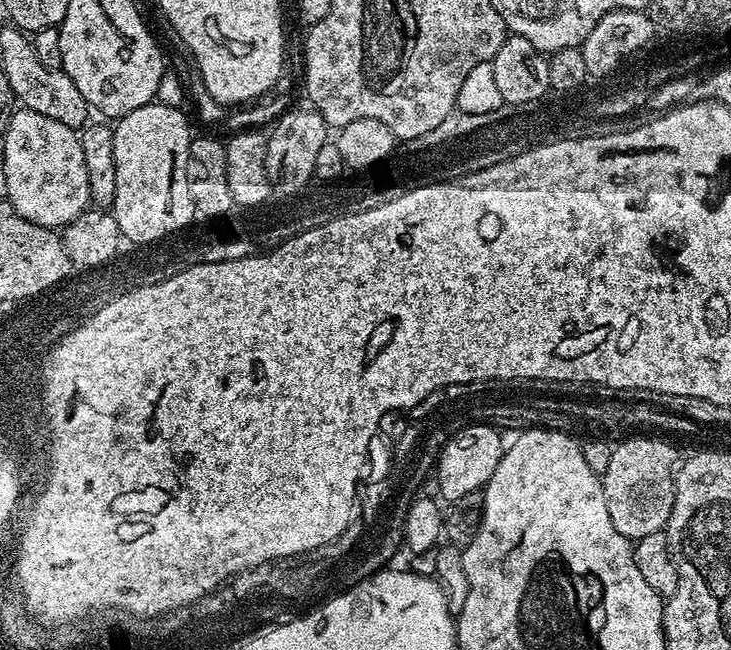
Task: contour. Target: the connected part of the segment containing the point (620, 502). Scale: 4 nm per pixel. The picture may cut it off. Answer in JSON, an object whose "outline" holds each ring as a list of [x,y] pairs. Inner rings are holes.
{"outline":[[[633,434],[621,439],[613,447],[610,454],[610,466],[606,466],[606,470],[602,473],[602,483],[606,494],[606,510],[610,510],[610,522],[614,522],[614,530],[618,530],[618,534],[635,542],[646,534],[664,532],[667,529],[676,494],[676,489],[671,486],[671,476],[669,476],[672,459],[673,454],[669,448],[665,448],[662,444],[652,443],[650,438],[645,440],[642,434]]]}

